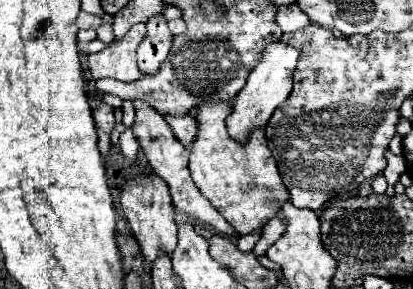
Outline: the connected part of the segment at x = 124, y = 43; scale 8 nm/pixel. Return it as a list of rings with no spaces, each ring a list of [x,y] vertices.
[[[138,24],[134,32],[128,32],[122,40],[106,44],[102,52],[94,58],[88,58],[88,68],[94,80],[98,78],[114,78],[120,82],[136,82],[142,78],[142,72],[136,64],[136,48],[146,36],[147,30]]]

